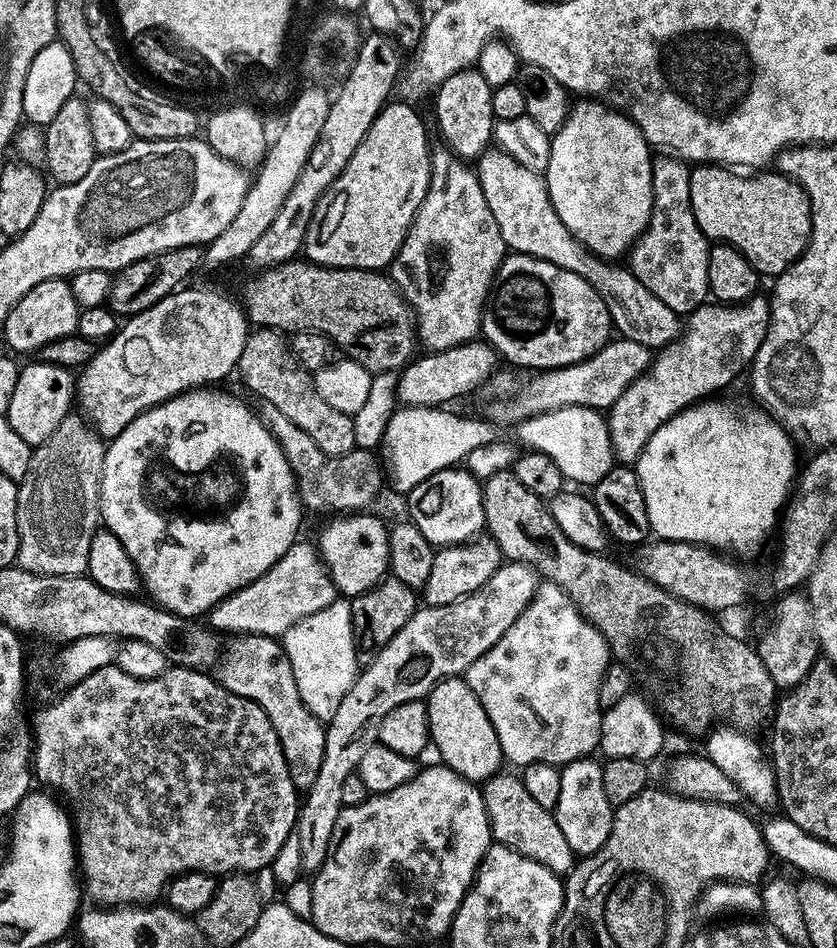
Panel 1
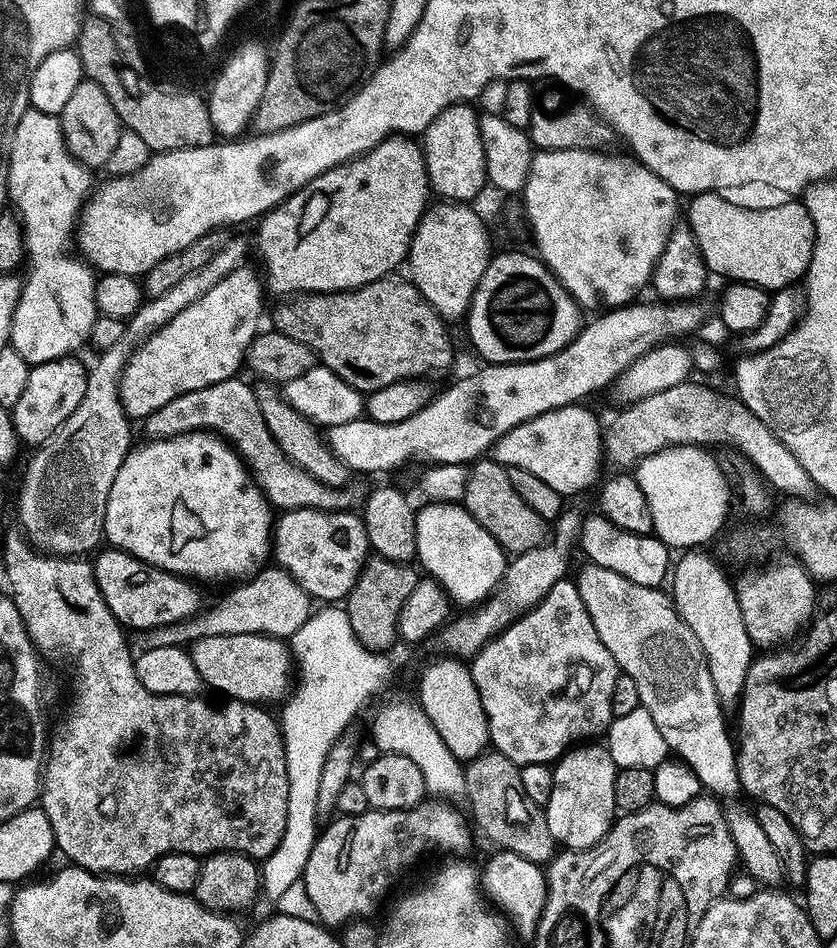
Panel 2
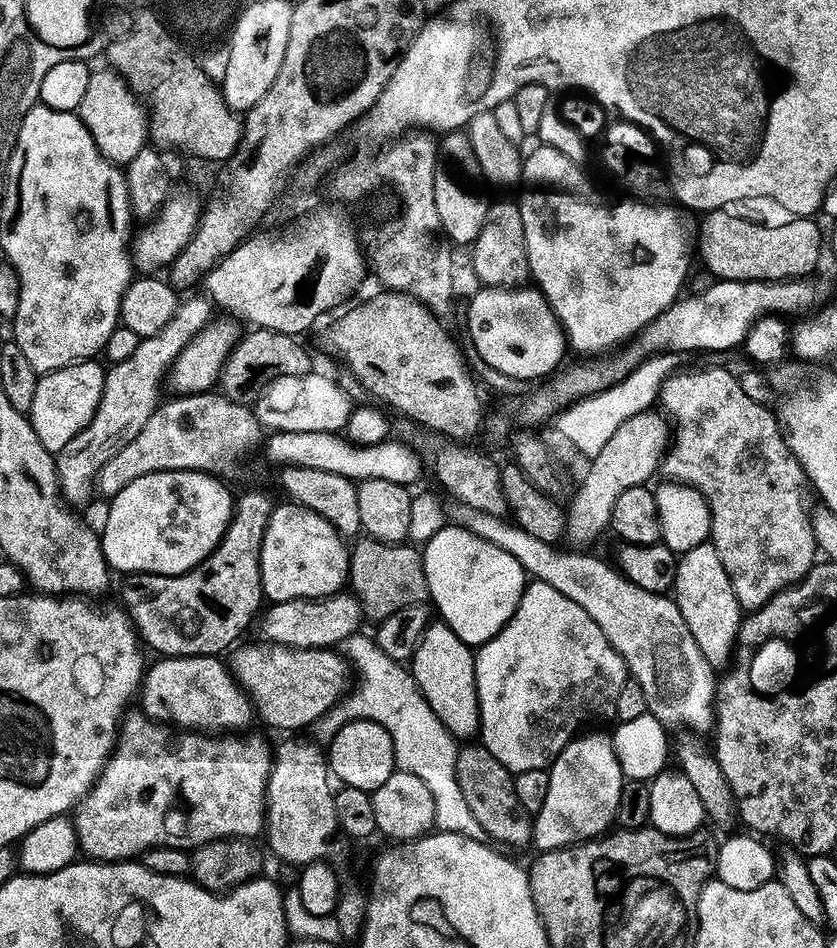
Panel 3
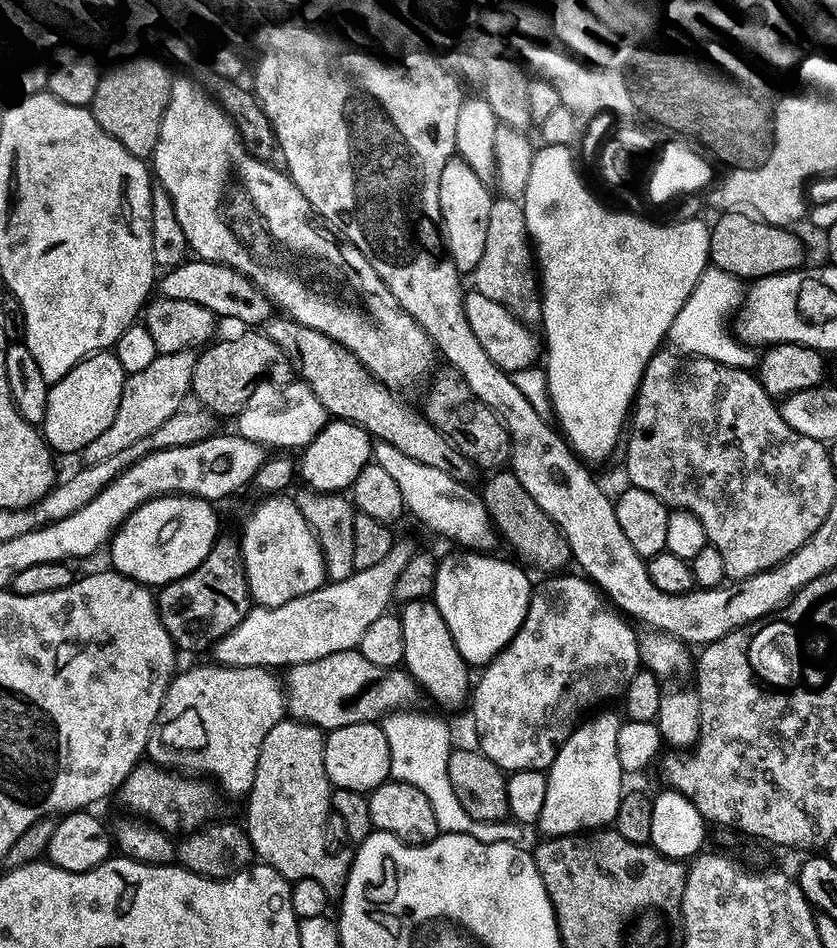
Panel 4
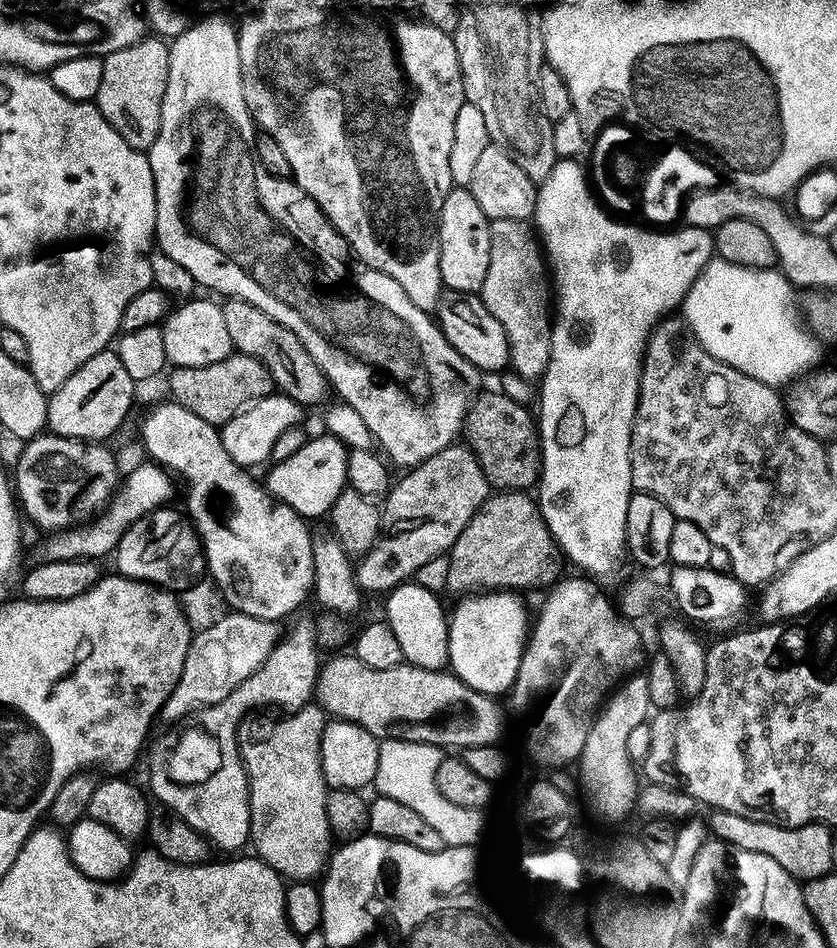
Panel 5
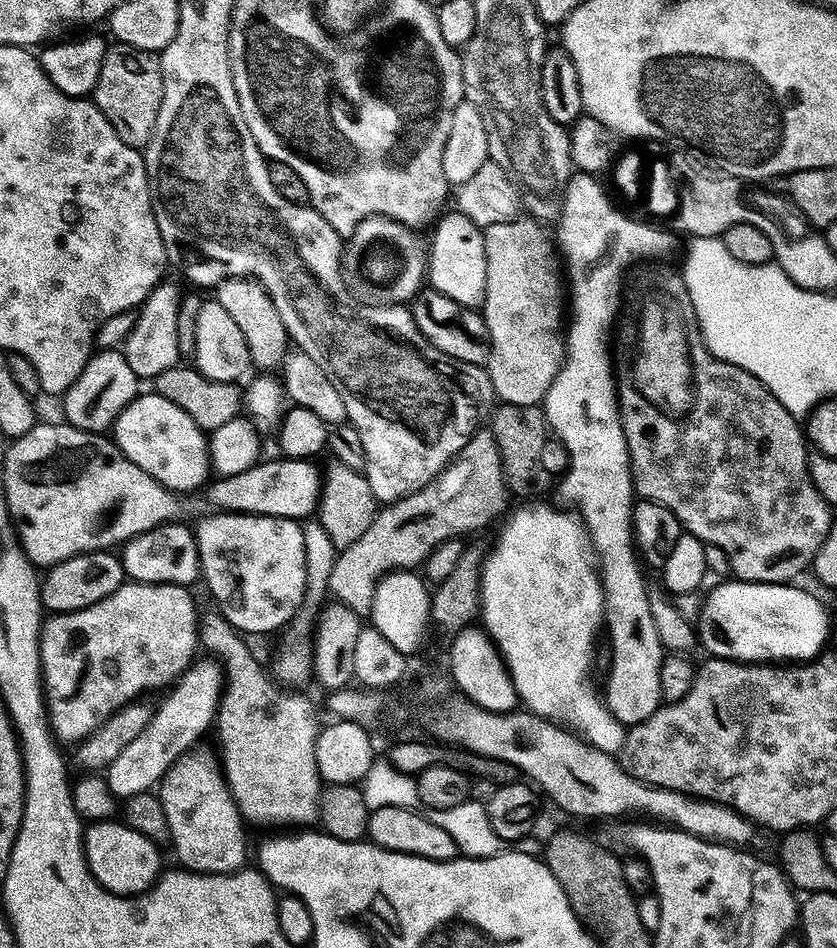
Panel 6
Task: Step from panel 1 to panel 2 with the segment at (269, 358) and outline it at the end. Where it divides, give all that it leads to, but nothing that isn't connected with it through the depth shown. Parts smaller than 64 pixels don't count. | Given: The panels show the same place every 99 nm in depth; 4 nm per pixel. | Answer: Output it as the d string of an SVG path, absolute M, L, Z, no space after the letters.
M260 382L255 385L255 392L262 414L265 415L265 424L269 427L270 434L278 442L278 446L284 451L289 459L296 463L308 475L312 475L320 483L328 488L343 489L349 482L350 470L337 458L332 449L318 433L317 425L307 420L298 410L288 405L288 401L271 383Z

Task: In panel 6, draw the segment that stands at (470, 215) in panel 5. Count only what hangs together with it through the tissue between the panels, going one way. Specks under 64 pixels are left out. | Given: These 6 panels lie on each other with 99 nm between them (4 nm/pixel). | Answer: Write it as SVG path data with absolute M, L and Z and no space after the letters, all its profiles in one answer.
M449 210L432 232L432 245L426 248L426 280L463 308L479 309L486 290L486 242L484 229L479 228L466 214Z

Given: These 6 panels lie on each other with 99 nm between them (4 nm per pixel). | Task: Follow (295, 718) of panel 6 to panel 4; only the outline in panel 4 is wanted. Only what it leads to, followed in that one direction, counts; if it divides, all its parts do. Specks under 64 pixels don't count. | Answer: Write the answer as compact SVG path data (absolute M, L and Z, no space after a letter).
M285 718L266 734L262 750L258 754L258 766L254 774L252 790L246 797L248 803L248 824L246 831L252 851L257 861L268 864L278 874L289 878L307 878L318 882L329 901L336 902L344 893L348 871L352 865L353 853L340 852L335 856L328 852L328 820L332 810L333 784L327 778L323 761L325 733L313 724L303 724L301 720Z

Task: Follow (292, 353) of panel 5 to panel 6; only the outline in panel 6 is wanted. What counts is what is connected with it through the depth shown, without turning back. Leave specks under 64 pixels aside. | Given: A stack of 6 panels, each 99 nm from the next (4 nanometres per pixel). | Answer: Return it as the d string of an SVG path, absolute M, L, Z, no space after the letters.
M229 278L216 285L214 299L226 309L226 314L230 314L238 330L242 330L242 338L246 338L253 365L257 369L260 367L260 370L279 369L290 351L290 337L264 287L257 280Z

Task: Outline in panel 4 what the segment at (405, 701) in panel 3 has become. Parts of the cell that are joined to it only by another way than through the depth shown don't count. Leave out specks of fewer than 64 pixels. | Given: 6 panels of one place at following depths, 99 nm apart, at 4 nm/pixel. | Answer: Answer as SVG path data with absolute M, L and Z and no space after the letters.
M401 710L391 712L389 716L384 717L382 727L385 732L386 740L389 742L390 754L394 761L395 767L399 770L398 778L403 784L410 786L418 786L418 790L422 790L422 794L426 794L426 798L430 798L430 806L434 806L434 818L438 822L441 833L446 832L467 832L469 836L478 838L487 844L494 842L510 842L511 844L520 844L521 825L515 822L501 822L498 824L483 824L474 818L470 818L470 814L466 814L466 810L462 810L462 802L458 802L458 794L454 794L454 786L450 786L450 774L448 773L448 759L454 747L452 736L448 733L448 728L436 716L427 716L424 712L412 712L416 710Z

